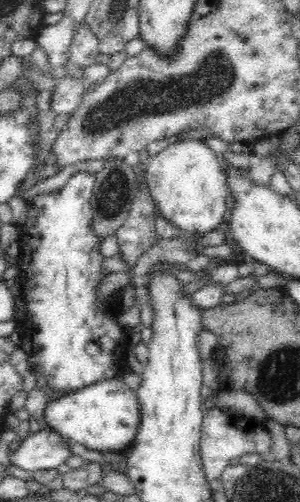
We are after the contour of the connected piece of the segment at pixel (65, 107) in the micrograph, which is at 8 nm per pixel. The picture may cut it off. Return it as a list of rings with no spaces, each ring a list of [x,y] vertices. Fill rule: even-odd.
[[[69,74],[58,78],[51,92],[49,108],[61,116],[73,114],[79,104],[81,104],[85,94],[86,85],[82,79],[72,77]]]

